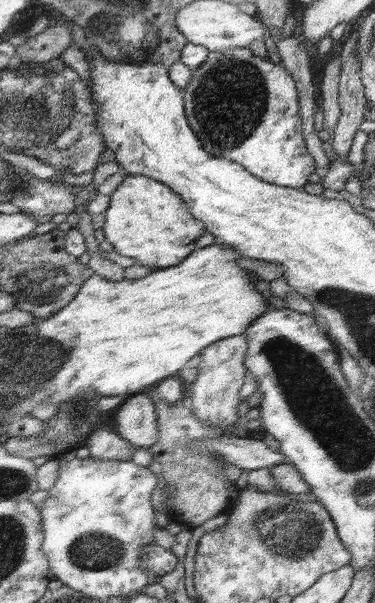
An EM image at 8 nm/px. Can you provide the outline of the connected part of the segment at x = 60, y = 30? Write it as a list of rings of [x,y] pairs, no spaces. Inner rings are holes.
[[[57,23],[45,31],[38,33],[34,37],[19,46],[16,46],[16,55],[22,63],[46,63],[51,59],[60,57],[62,52],[74,45],[70,25]]]

